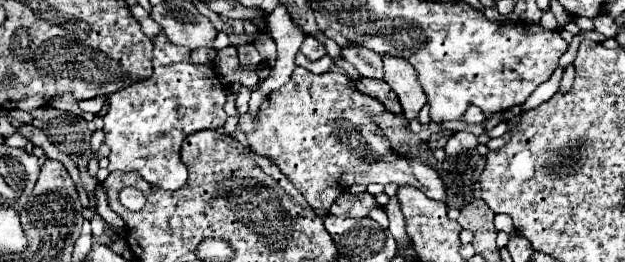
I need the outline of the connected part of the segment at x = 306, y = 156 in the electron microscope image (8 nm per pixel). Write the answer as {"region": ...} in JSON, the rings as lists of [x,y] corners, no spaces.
{"region":[[[296,67],[290,81],[278,91],[274,91],[268,97],[268,103],[270,105],[266,111],[260,111],[256,115],[252,113],[240,115],[238,129],[246,133],[248,145],[256,153],[274,159],[280,171],[286,173],[286,177],[296,185],[296,189],[302,189],[302,195],[306,197],[306,201],[310,203],[310,207],[318,217],[326,217],[334,199],[346,193],[356,183],[382,183],[382,185],[396,183],[398,187],[412,185],[422,193],[426,193],[430,199],[436,201],[446,199],[444,185],[432,167],[424,165],[416,155],[406,157],[392,149],[384,131],[374,123],[372,119],[374,115],[370,115],[370,109],[374,109],[374,113],[384,113],[386,107],[378,99],[364,95],[356,87],[352,87],[352,79],[348,75],[342,73],[314,75],[304,67]]]}

